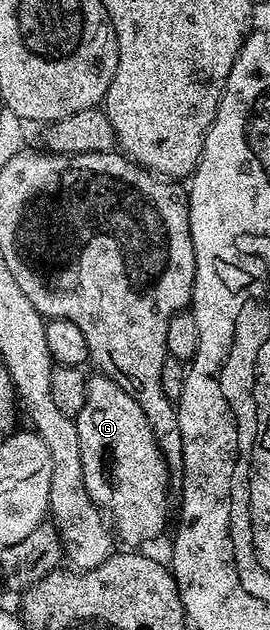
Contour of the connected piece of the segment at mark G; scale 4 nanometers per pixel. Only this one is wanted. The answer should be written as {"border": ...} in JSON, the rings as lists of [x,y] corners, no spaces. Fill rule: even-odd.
{"border":[[[102,372],[92,373],[87,379],[87,395],[85,396],[85,404],[81,408],[81,412],[74,415],[75,427],[77,428],[77,440],[81,444],[81,472],[85,472],[85,488],[89,492],[91,499],[96,502],[100,510],[109,519],[110,525],[113,527],[114,533],[117,535],[120,543],[128,542],[128,547],[139,548],[142,542],[151,542],[163,529],[167,526],[167,486],[169,487],[169,475],[167,473],[167,465],[163,459],[163,453],[159,447],[159,440],[156,438],[153,428],[149,424],[149,420],[145,416],[145,412],[141,412],[141,404],[137,404],[137,400],[133,400],[133,396],[129,396],[113,381]]]}

